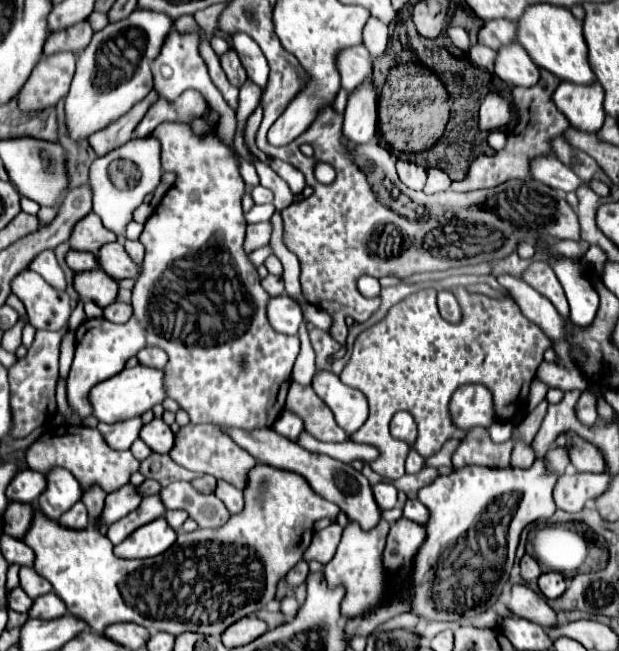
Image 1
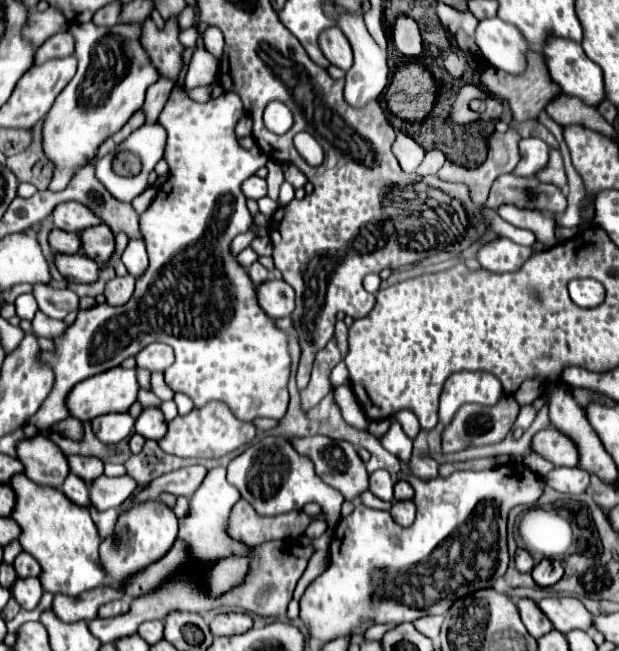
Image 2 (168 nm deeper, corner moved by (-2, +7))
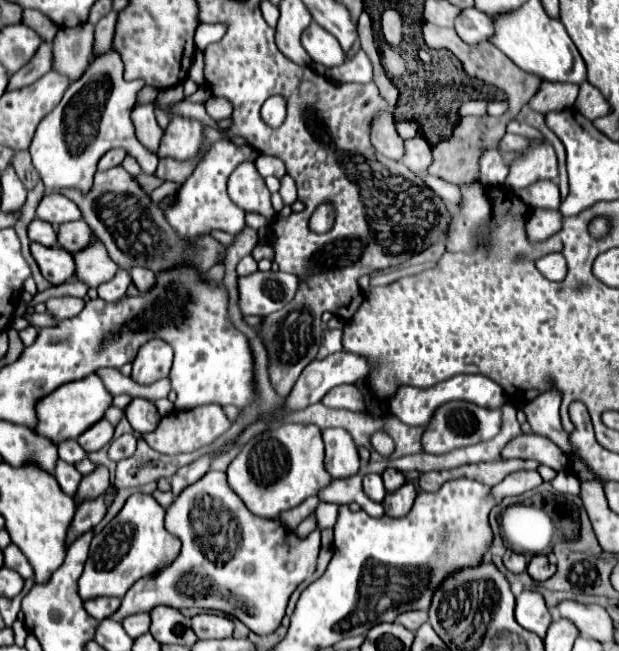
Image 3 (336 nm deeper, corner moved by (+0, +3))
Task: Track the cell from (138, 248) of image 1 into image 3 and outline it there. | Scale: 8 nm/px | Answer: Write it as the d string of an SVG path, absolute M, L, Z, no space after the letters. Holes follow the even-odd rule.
M135 266L135 268L131 270L131 278L133 278L135 286L137 286L141 292L149 292L149 288L155 286L155 274L153 274L151 270L147 270L147 268Z

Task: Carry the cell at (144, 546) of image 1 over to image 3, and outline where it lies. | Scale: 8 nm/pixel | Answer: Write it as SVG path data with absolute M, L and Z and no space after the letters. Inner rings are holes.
M131 494L123 510L99 534L93 536L89 558L79 578L79 596L83 600L95 596L123 598L131 584L171 564L171 560L175 560L175 554L179 554L181 544L179 538L165 530L163 516L165 510L157 504L157 500L151 494Z

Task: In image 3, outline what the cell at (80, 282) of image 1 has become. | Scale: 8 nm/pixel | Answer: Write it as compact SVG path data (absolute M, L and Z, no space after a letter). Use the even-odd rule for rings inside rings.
M31 242L31 254L43 278L49 280L51 284L63 284L73 278L75 262L67 250L59 246L43 246L43 244Z

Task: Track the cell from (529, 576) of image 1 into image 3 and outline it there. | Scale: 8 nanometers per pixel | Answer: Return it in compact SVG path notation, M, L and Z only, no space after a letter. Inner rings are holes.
M507 550L503 556L503 564L507 566L507 570L511 572L525 572L527 570L527 558L523 554L517 554L513 550Z

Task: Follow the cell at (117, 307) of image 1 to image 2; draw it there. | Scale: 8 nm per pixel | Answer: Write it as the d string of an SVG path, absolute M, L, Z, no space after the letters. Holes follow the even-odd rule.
M115 276L113 280L107 282L105 288L105 298L109 306L123 306L129 302L129 298L133 296L135 290L135 278L133 276Z

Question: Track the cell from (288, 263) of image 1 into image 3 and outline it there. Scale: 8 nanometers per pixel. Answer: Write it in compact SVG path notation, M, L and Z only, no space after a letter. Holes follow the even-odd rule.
M241 162L231 172L227 182L229 198L245 212L257 212L265 216L267 222L273 222L277 216L277 212L271 206L271 194L269 194L277 190L279 190L279 180L273 176L263 180L263 176L255 168L255 162Z

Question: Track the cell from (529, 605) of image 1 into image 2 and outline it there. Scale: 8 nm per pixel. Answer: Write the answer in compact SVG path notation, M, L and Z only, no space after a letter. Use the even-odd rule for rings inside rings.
M555 596L539 600L537 606L541 612L553 622L553 628L567 634L575 628L579 630L591 630L591 614L585 610L585 606L571 596Z

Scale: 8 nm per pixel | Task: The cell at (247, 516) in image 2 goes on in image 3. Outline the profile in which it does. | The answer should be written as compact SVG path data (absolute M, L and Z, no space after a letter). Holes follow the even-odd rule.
M319 502L319 508L315 510L315 514L317 514L319 528L331 528L335 526L335 520L337 520L337 506L329 502Z

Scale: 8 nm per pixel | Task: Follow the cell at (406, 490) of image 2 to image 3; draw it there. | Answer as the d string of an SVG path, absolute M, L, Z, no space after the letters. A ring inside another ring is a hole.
M387 468L387 470L381 474L381 478L383 478L383 484L385 484L385 490L387 490L387 492L393 492L393 490L397 490L397 488L401 488L401 486L405 484L403 472L399 472L399 470L395 470L395 468Z

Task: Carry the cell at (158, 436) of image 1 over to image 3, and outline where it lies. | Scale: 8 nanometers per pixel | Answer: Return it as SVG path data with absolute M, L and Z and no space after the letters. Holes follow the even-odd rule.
M133 398L125 408L125 416L127 416L129 424L133 426L133 430L139 434L151 432L155 428L155 424L159 424L159 420L161 420L155 404L145 398Z

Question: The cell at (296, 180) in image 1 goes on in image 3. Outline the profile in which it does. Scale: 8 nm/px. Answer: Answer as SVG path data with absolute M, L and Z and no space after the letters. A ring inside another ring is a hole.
M283 176L281 178L279 194L281 194L281 198L283 198L283 202L287 206L291 206L297 200L297 188L295 188L295 180L291 180L291 176Z

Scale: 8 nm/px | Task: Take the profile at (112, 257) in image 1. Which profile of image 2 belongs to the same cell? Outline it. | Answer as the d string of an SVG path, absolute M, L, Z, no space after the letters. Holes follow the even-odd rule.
M99 224L97 228L87 228L81 234L81 244L85 244L85 254L103 266L115 252L115 234L109 226Z

